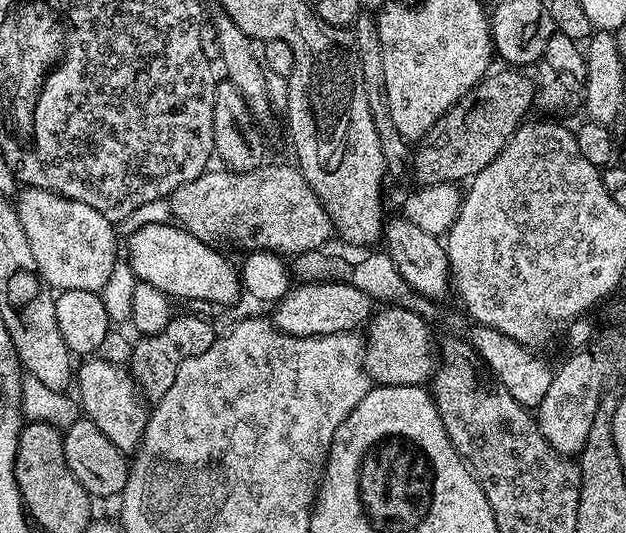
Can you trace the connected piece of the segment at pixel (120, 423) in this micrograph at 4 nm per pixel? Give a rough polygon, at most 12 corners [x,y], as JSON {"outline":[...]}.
{"outline":[[99,355],[78,366],[77,400],[122,453],[149,409],[130,372]]}

